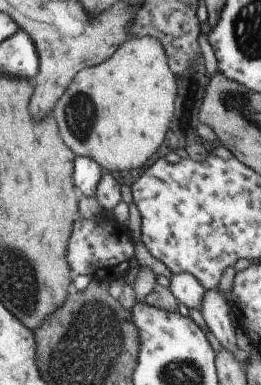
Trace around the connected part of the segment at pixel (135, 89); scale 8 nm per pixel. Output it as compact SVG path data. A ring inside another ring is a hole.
M132 36L114 51L114 56L102 64L84 68L68 86L66 94L54 108L62 140L78 156L89 156L106 170L142 168L160 148L174 116L177 77L172 72L163 44L154 37Z

